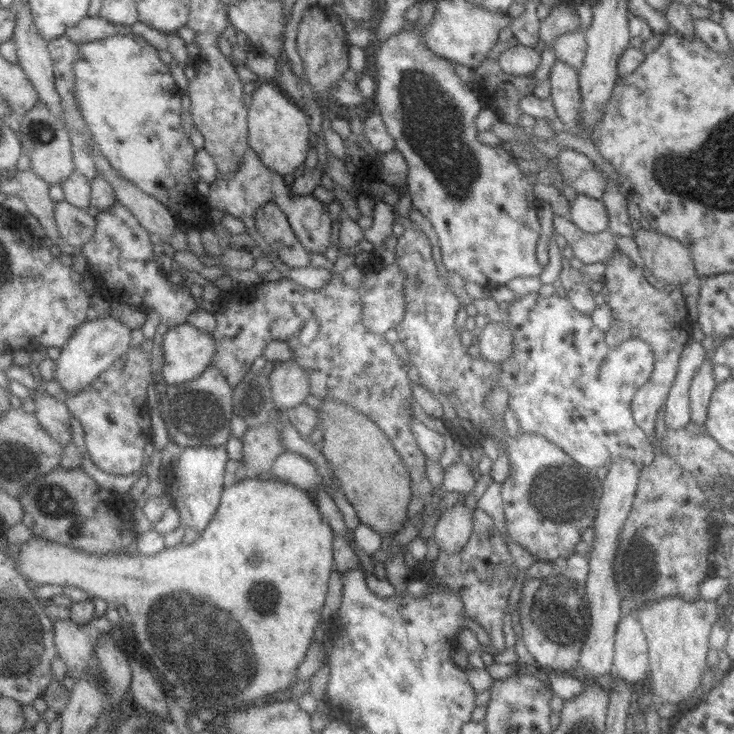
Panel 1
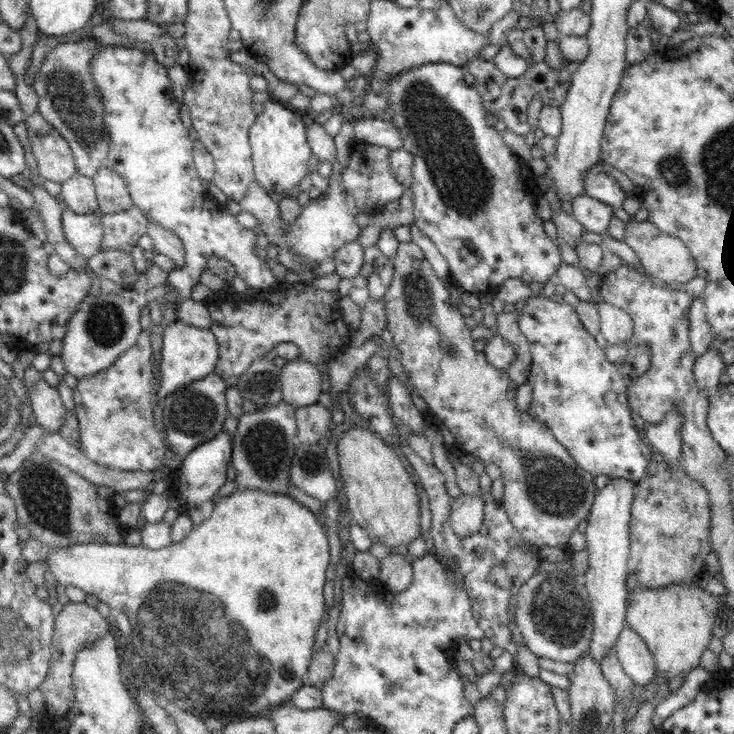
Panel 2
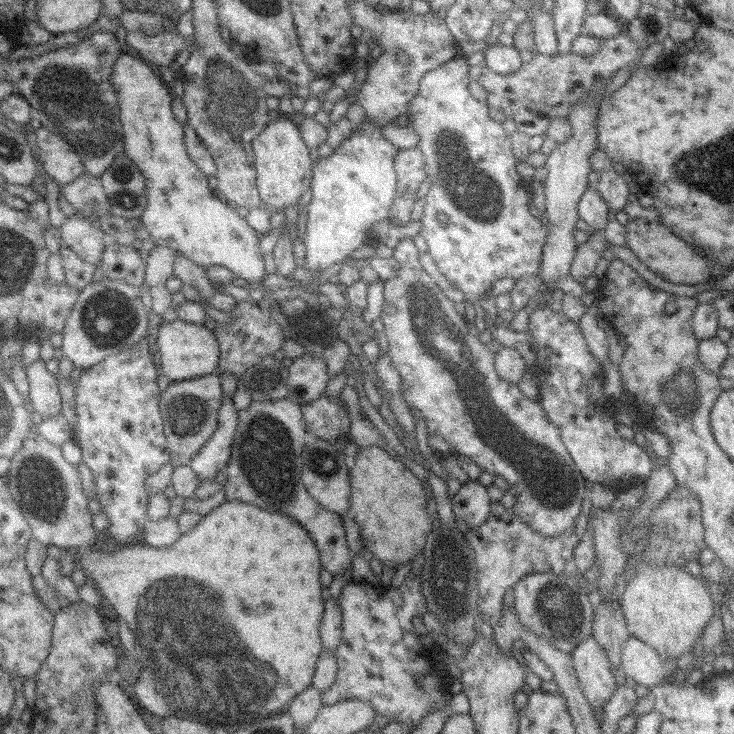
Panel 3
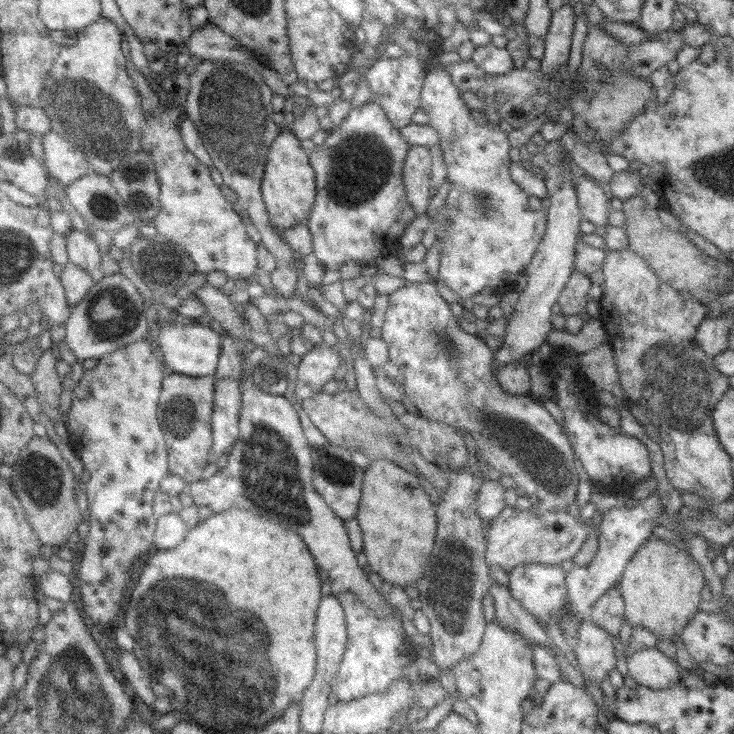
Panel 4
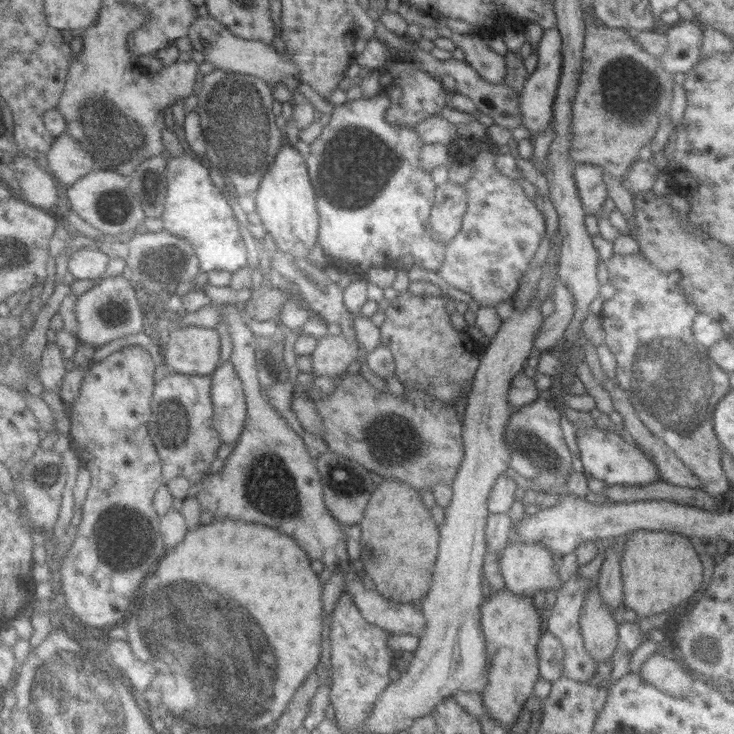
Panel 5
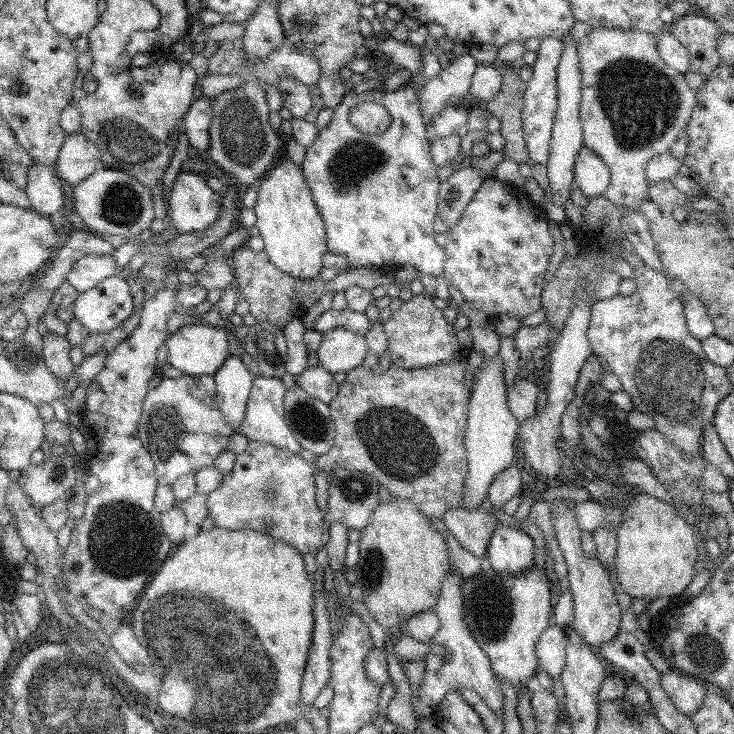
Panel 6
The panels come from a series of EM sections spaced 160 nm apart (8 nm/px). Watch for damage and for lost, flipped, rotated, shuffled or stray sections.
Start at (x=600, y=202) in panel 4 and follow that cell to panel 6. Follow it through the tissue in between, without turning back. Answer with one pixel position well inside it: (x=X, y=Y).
(x=591, y=175)

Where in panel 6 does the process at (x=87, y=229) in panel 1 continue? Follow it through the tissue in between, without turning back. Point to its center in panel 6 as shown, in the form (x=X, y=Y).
(x=91, y=269)

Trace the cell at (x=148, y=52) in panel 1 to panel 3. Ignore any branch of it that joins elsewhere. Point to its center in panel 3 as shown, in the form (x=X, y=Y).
(x=181, y=212)

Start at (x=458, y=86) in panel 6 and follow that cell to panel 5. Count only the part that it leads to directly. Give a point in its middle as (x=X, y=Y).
(x=413, y=96)

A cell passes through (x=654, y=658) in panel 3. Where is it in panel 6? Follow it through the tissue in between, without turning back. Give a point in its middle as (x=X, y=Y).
(x=685, y=694)

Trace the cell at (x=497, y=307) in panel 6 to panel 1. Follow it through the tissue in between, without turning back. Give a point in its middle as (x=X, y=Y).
(x=481, y=208)

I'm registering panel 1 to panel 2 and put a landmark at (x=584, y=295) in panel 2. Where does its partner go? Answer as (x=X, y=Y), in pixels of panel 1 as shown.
(x=584, y=295)

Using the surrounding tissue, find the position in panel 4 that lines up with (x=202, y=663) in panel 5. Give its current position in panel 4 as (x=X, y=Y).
(x=202, y=663)

